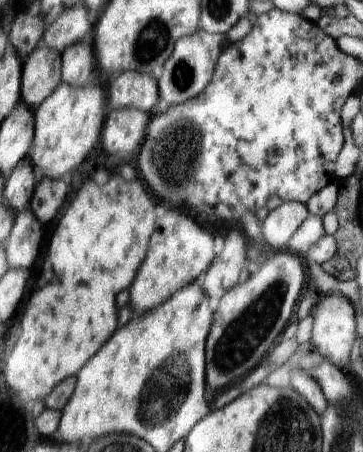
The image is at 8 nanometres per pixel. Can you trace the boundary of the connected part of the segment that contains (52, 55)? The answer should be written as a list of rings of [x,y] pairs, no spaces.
[[[45,39],[42,40],[25,63],[22,77],[22,97],[25,105],[37,110],[61,85],[63,61],[60,51],[50,47]]]

